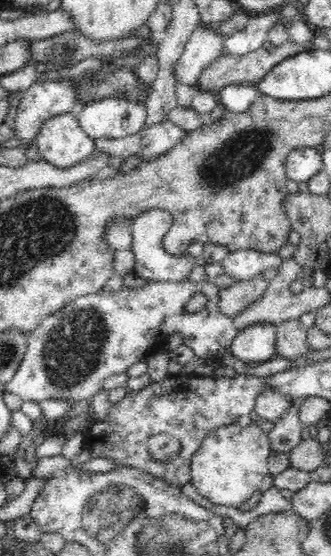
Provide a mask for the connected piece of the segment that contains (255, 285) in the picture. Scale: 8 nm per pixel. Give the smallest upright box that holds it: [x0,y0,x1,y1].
[220,275,269,316]

